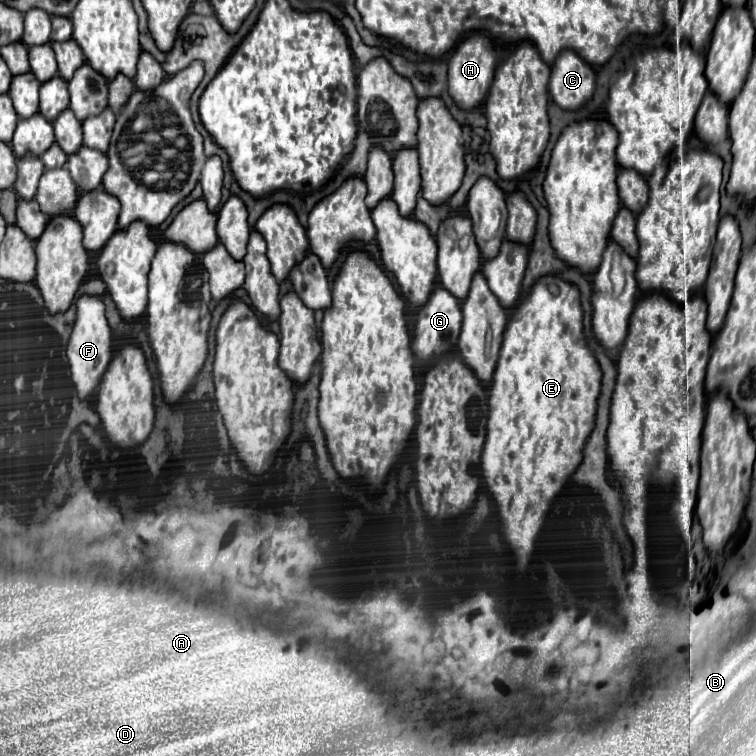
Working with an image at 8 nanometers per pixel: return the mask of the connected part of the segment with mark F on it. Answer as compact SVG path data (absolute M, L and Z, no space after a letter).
M82 294L76 300L76 320L72 326L72 334L66 346L66 356L68 356L68 364L70 364L70 372L72 372L72 382L80 394L80 398L88 398L94 394L94 390L98 388L98 382L110 362L112 356L112 330L108 326L108 320L104 316L104 304L98 296L88 296Z

